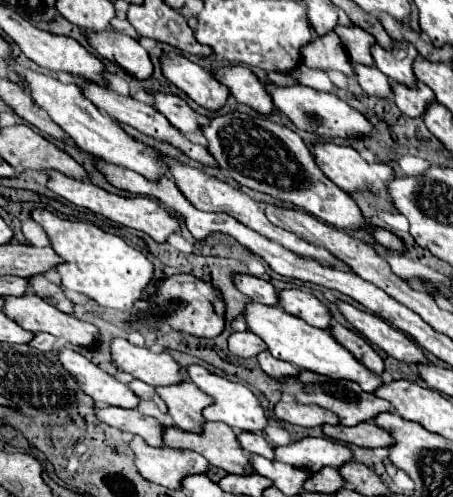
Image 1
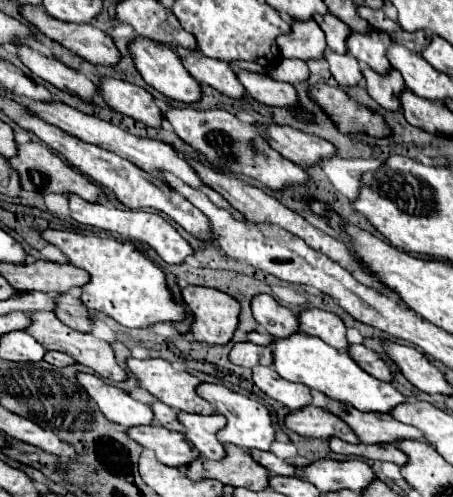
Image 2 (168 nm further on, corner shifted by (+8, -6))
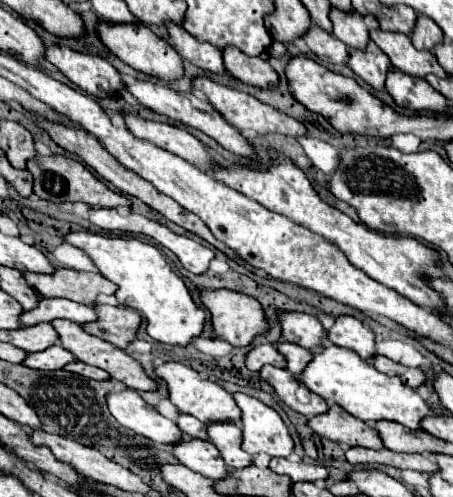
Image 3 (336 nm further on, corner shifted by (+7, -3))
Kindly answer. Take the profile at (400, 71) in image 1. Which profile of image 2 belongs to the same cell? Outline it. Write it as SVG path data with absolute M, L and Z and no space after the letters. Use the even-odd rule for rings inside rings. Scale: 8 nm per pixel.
M370 31L370 35L360 35L360 33L352 33L348 37L348 51L358 59L368 63L376 73L380 75L388 75L388 71L392 69L386 51L390 49L394 41L390 39L390 35L384 33L376 33Z

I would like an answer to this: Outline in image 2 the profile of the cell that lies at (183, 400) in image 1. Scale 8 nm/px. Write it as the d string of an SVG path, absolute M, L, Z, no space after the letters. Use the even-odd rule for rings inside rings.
M178 411L178 421L184 425L186 439L206 457L206 459L222 459L224 447L216 439L218 427L224 427L224 415L198 415Z

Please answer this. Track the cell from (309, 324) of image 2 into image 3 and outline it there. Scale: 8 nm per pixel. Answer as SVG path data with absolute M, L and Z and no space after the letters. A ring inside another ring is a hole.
M353 316L335 318L335 324L333 324L333 328L327 334L329 334L329 340L335 346L353 350L363 360L371 360L371 356L377 356L373 330L363 326L363 322L353 318Z

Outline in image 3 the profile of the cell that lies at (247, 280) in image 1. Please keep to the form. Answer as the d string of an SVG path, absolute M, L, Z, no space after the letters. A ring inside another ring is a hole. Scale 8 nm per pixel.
M285 312L281 314L281 328L283 328L283 338L291 344L303 346L303 348L317 348L323 344L327 338L327 330L321 326L321 322L303 312Z

